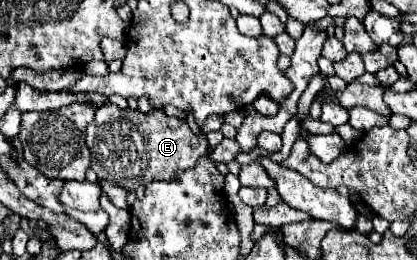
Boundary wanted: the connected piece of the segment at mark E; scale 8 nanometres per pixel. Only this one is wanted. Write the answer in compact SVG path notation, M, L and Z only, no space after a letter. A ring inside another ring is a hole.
M105 103L95 111L95 119L87 125L87 145L91 149L91 169L99 179L111 181L127 191L153 181L169 181L177 171L191 169L195 161L207 153L207 139L193 135L189 125L179 117L167 115L163 109L141 113L139 109L119 109Z

